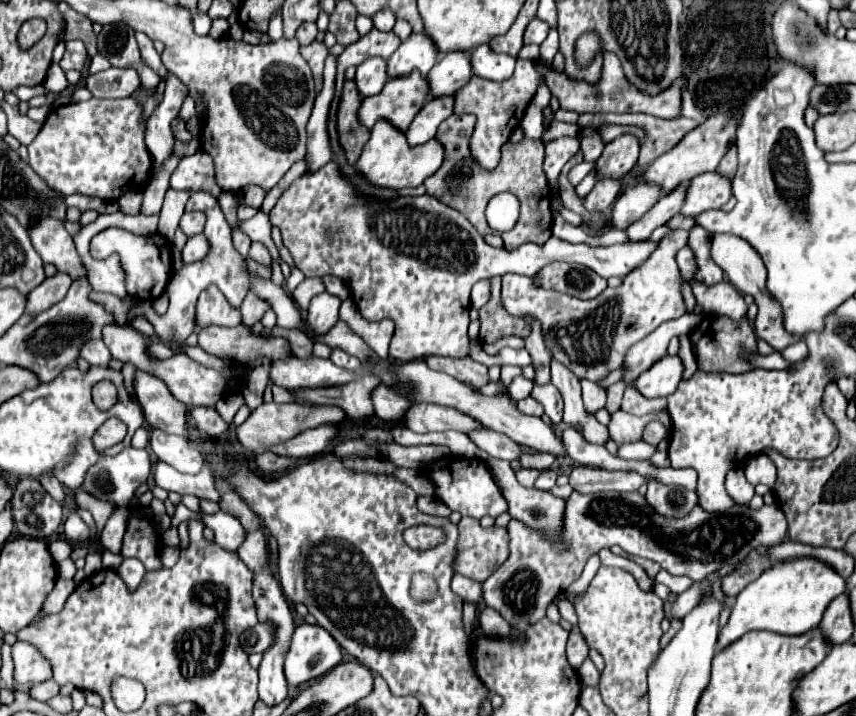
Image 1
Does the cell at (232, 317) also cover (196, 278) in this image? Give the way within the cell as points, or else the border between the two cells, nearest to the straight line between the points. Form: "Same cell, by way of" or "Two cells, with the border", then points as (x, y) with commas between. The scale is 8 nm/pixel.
Two cells, with the border (194, 333), (195, 306), (201, 292), (205, 291), (208, 287), (218, 287), (228, 300), (228, 303), (235, 310), (240, 310)

